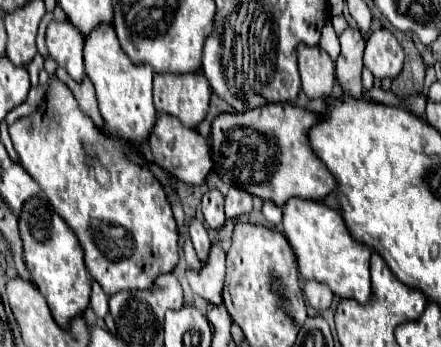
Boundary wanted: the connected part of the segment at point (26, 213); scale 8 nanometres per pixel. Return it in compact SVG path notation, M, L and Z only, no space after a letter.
M44 196L30 198L20 212L20 238L24 242L24 260L30 272L30 280L46 298L54 320L64 328L74 316L80 316L90 302L92 278L84 268L82 248L76 234L54 212L52 204Z

